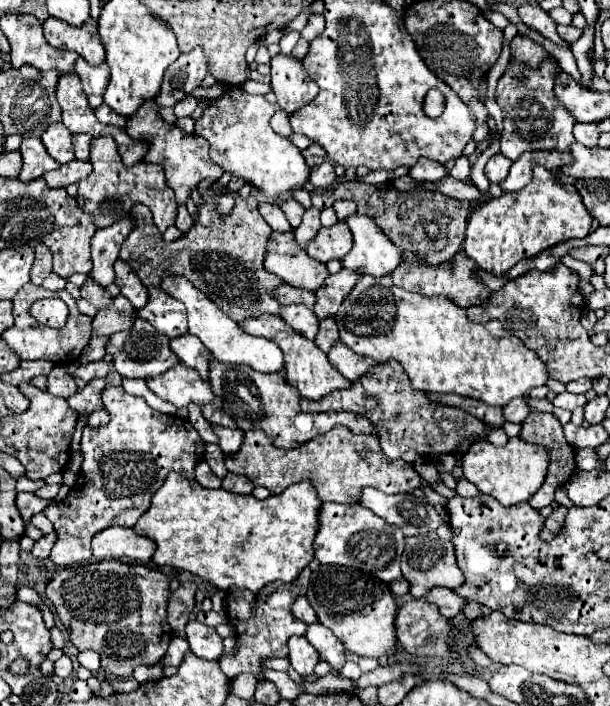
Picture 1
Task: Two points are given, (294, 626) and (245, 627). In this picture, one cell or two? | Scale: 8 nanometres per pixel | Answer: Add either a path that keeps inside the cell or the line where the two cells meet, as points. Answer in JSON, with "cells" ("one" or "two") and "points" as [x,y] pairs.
{"cells":"one","points":[[269,620]]}

